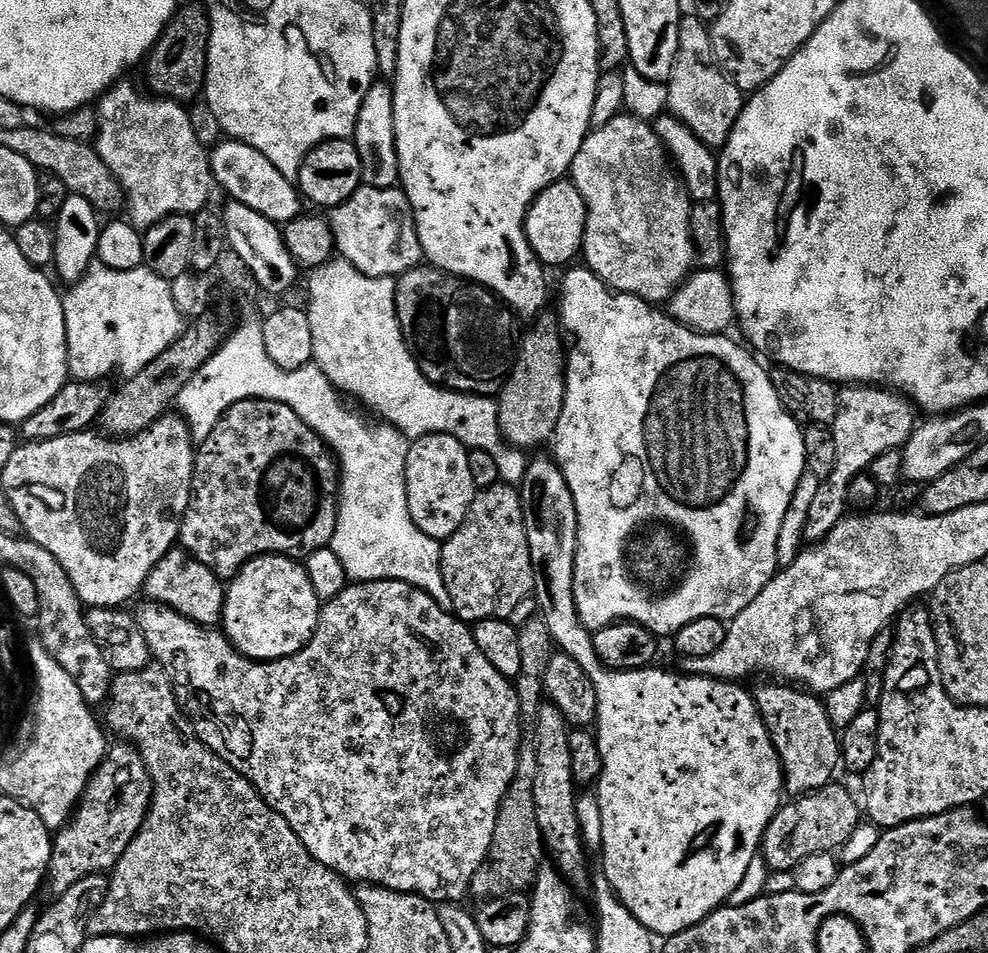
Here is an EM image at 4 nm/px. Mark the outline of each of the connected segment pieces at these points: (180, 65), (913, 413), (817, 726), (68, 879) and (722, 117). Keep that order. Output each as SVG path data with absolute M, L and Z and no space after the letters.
M181 3L176 13L170 18L166 30L160 35L152 51L148 53L147 91L153 97L162 100L175 100L177 104L191 105L191 100L201 99L206 74L208 73L208 39L210 38L210 22L208 12L203 3Z
M849 384L841 387L839 394L838 414L830 425L834 446L838 446L838 463L830 478L820 481L818 495L810 506L808 525L804 528L804 539L808 542L826 539L830 530L844 520L850 508L850 482L854 482L856 476L867 473L878 454L895 448L903 449L918 427L918 412L912 401L891 388L875 384Z
M764 682L760 689L755 689L754 699L760 717L764 719L766 730L772 736L776 752L780 756L780 765L784 767L784 786L787 795L792 798L807 796L833 783L837 779L836 767L841 767L840 736L838 729L830 722L830 714L826 714L824 700L815 692L809 692L800 686L787 682Z
M113 743L88 781L71 820L55 833L52 862L46 877L46 888L52 891L51 895L66 894L74 882L82 882L87 876L111 873L142 830L151 808L152 779L142 754L130 743Z
M684 14L680 17L680 53L676 56L674 70L666 81L667 111L690 126L690 130L694 130L694 134L707 148L720 150L738 122L746 96L716 61L709 25L699 15L691 15Z

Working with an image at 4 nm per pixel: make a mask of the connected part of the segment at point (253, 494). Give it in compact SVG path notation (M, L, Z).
M243 400L238 402L218 422L218 426L199 445L196 454L196 469L192 475L192 497L190 506L184 515L184 521L180 527L179 543L185 552L189 552L198 562L202 562L209 570L221 580L228 582L240 571L240 567L247 560L253 560L256 556L290 556L293 558L306 558L318 550L329 547L334 538L334 530L338 522L338 510L340 509L340 466L328 443L321 438L290 406L282 402L266 400Z

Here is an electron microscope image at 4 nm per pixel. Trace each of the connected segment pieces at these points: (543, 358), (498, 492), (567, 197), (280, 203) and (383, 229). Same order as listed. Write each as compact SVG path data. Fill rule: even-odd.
M544 314L535 321L532 329L523 333L516 365L512 368L504 389L498 394L498 422L504 439L514 448L529 450L553 439L556 427L562 418L562 406L566 398L566 340L562 335L562 325L555 315Z
M503 482L494 488L477 491L474 502L466 514L466 522L440 549L440 569L450 594L451 611L465 624L474 626L480 620L507 620L518 604L533 595L536 575L530 554L530 542L524 529L524 504L515 487Z
M565 178L539 192L535 202L528 207L524 229L534 254L545 269L563 269L571 265L575 261L572 259L581 255L586 234L586 202L578 192L578 186L571 179Z
M221 139L221 144L211 149L210 159L212 161L212 178L224 192L233 200L242 202L242 206L250 206L258 214L270 218L275 224L286 225L294 218L302 215L302 197L297 185L266 158L254 146L246 146L237 140Z
M361 186L346 202L331 209L327 222L332 227L337 253L363 276L398 278L421 263L416 219L403 188Z

